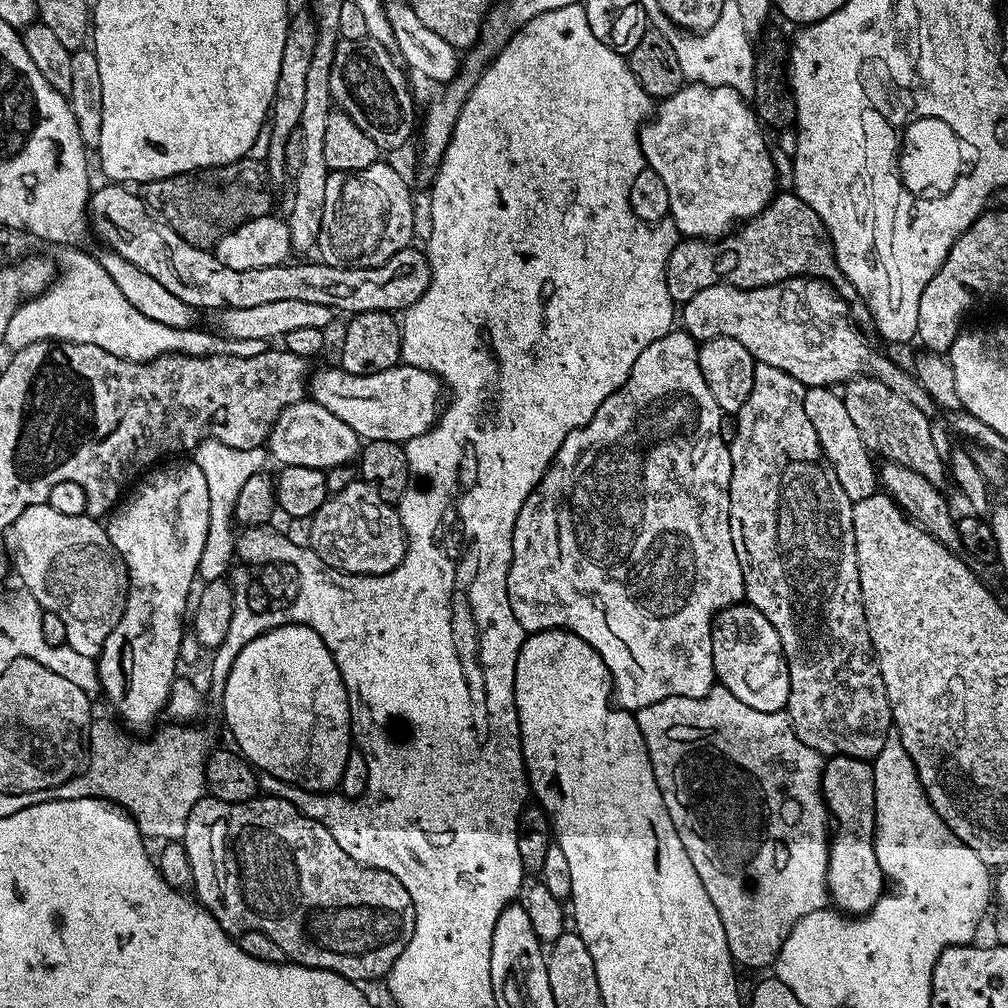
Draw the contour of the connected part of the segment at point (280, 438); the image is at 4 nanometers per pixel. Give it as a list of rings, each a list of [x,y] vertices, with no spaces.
[[[311,398],[289,404],[286,410],[282,410],[274,422],[266,445],[271,459],[277,460],[277,465],[310,466],[325,470],[353,463],[359,457],[361,447],[360,437],[354,434],[354,430],[350,430],[350,426],[346,426],[346,422],[342,422],[342,418],[330,414],[326,406]]]

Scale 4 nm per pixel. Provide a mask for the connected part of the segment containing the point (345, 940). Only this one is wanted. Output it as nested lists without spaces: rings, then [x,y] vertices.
[[[206,794],[196,803],[194,810],[190,810],[188,821],[184,827],[182,843],[186,854],[190,858],[190,870],[192,871],[192,888],[195,899],[199,900],[213,918],[230,934],[241,934],[246,931],[261,931],[269,935],[284,951],[285,957],[293,964],[305,964],[311,968],[328,968],[331,972],[337,972],[345,976],[347,980],[365,982],[364,980],[376,980],[387,977],[388,972],[394,966],[398,954],[406,950],[410,938],[416,929],[416,911],[412,905],[410,893],[394,874],[390,874],[381,868],[367,868],[365,864],[354,862],[338,842],[334,842],[334,834],[322,826],[314,818],[306,818],[306,814],[299,812],[285,797],[274,797],[261,794],[255,800],[243,800],[242,802],[222,802],[211,794]]]

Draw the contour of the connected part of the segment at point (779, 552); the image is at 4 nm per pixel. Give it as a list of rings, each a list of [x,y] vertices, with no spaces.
[[[757,363],[754,370],[754,386],[746,398],[746,402],[735,413],[737,436],[731,442],[732,473],[730,474],[730,538],[734,538],[734,550],[738,554],[738,562],[744,575],[744,595],[747,603],[757,608],[778,630],[778,638],[782,642],[784,660],[788,663],[790,674],[790,694],[788,695],[788,716],[792,720],[792,728],[796,736],[806,746],[810,746],[821,757],[853,756],[859,760],[871,761],[882,750],[893,731],[892,711],[886,698],[886,686],[882,682],[880,668],[876,665],[876,654],[872,650],[870,630],[866,626],[866,614],[862,602],[862,586],[858,574],[858,554],[854,542],[854,522],[852,521],[853,500],[846,498],[846,490],[842,490],[842,482],[838,482],[838,474],[824,457],[822,446],[818,442],[818,434],[814,434],[814,426],[810,426],[810,418],[806,418],[804,394],[806,387],[797,378],[792,378],[775,366]]]

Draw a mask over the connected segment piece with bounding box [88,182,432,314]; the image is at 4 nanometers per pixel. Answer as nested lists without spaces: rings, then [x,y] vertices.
[[[104,182],[93,191],[88,201],[88,214],[90,217],[90,228],[98,239],[104,243],[103,247],[109,252],[116,252],[126,262],[134,262],[138,270],[146,270],[154,282],[166,286],[174,298],[182,298],[194,310],[200,308],[214,308],[221,310],[234,307],[250,307],[265,305],[266,302],[289,301],[297,299],[299,301],[321,303],[335,310],[337,313],[355,314],[358,312],[390,312],[393,314],[403,313],[426,290],[432,281],[432,271],[427,255],[420,252],[416,246],[409,246],[398,250],[394,258],[390,258],[385,264],[378,265],[377,268],[339,268],[330,266],[323,262],[316,264],[292,264],[285,262],[278,266],[269,268],[259,268],[258,270],[230,270],[230,266],[222,266],[218,258],[207,248],[199,248],[190,242],[186,242],[179,234],[165,224],[163,220],[157,218],[150,211],[147,203],[139,195],[136,196],[131,187],[115,182]]]

